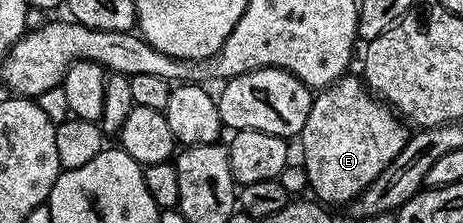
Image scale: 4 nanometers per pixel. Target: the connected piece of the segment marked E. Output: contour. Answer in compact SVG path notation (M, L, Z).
M352 76L336 78L313 96L306 127L298 138L304 148L302 166L308 177L307 188L316 192L317 202L329 206L347 206L357 200L406 147L410 136L409 126L396 110L377 97L359 76Z

